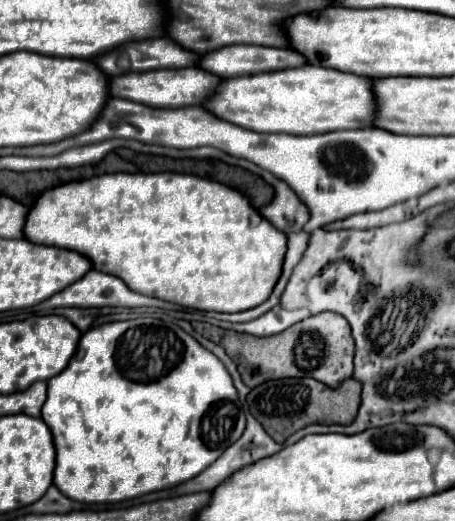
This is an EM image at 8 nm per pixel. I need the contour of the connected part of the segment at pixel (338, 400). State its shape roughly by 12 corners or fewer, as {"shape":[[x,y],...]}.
{"shape":[[269,380],[247,396],[279,444],[309,424],[349,424],[361,382]]}

